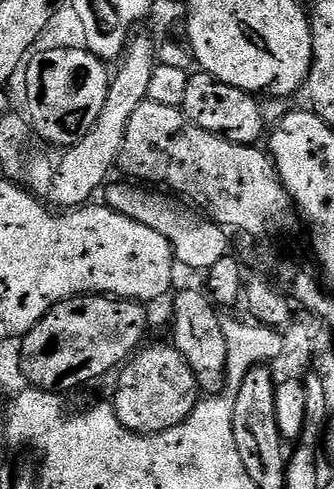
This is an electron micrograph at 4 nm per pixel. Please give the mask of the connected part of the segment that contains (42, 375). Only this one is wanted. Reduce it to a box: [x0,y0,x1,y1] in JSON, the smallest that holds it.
[22,294,148,394]

